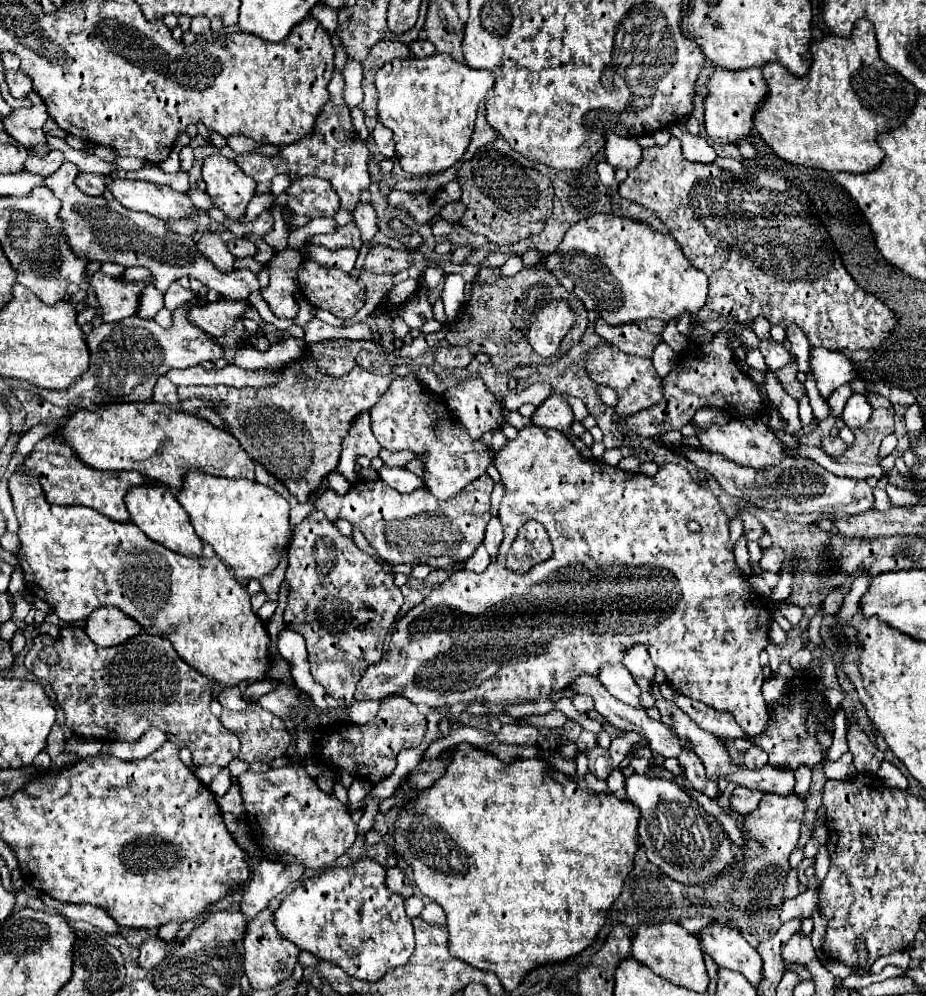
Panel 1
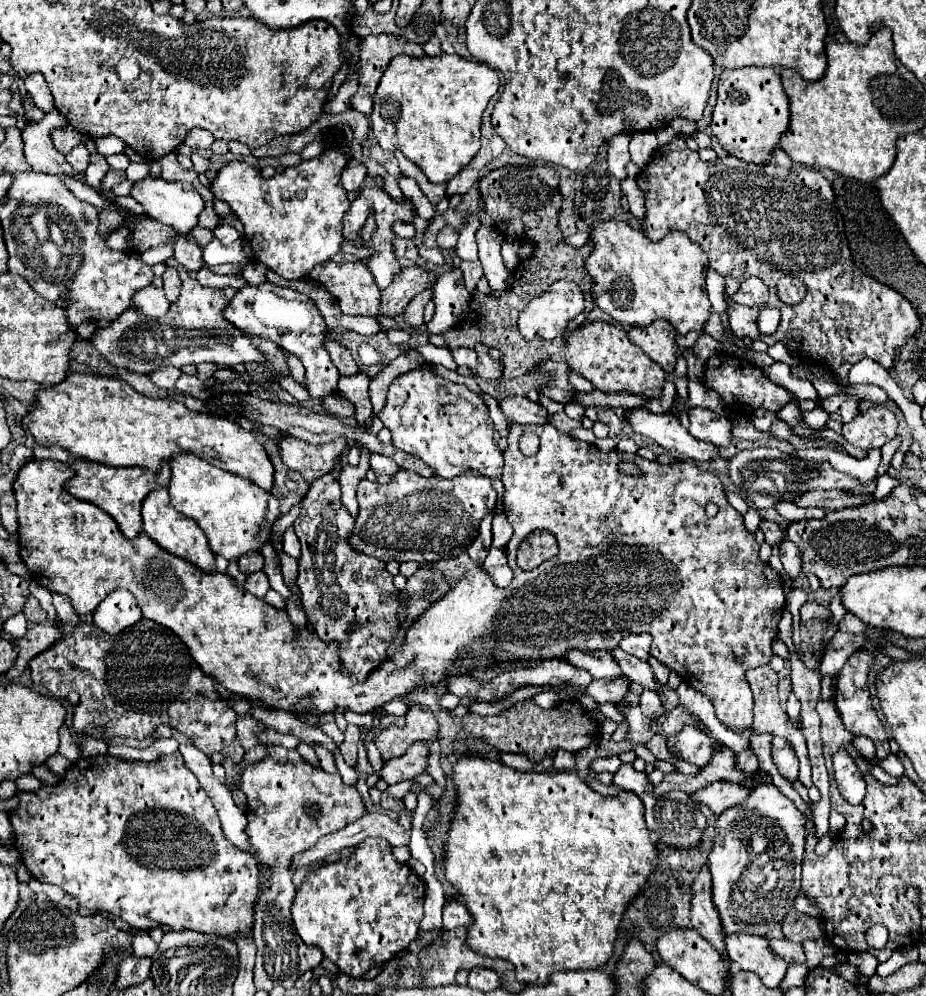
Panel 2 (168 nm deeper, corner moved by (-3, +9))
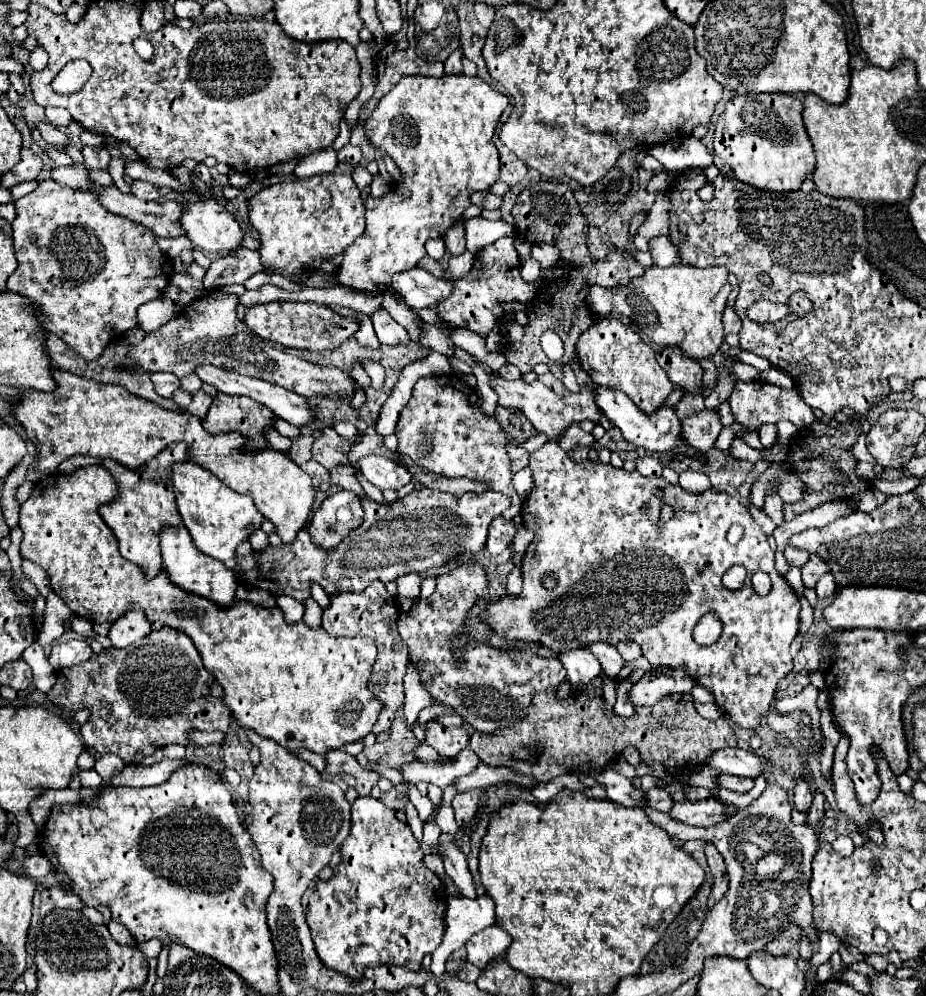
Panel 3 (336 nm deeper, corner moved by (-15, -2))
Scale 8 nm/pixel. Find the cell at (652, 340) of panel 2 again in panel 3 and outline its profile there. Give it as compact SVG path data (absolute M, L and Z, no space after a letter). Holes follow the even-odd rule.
M664 347L658 351L658 365L666 371L668 379L682 387L688 393L704 389L702 383L702 367L696 359L684 359L680 351L672 351L672 347Z

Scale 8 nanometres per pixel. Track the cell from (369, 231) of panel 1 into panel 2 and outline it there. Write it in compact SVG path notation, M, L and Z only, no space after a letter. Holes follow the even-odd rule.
M350 160L348 168L342 172L342 184L344 184L346 190L360 192L360 184L364 182L364 176L366 176L364 164L360 164L356 160Z

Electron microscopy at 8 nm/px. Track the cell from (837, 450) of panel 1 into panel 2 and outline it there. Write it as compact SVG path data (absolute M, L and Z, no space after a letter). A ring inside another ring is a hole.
M886 406L870 408L868 412L858 414L850 424L842 426L842 438L852 446L862 450L882 448L896 436L898 422Z

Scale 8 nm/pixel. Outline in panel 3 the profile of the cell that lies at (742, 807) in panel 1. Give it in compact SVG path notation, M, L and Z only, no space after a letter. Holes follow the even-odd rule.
M704 799L704 801L684 801L684 803L674 803L670 809L670 817L674 821L682 821L686 825L694 827L710 827L716 825L728 815L734 813L732 807L726 807L720 799Z

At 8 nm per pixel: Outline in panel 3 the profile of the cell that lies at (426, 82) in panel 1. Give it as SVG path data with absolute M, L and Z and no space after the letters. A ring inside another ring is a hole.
M444 75L440 79L432 79L432 77L408 77L408 79L402 79L388 95L384 95L384 99L378 103L376 111L372 113L370 119L364 121L364 133L366 137L372 141L374 147L380 147L384 153L388 153L392 157L392 161L398 165L400 169L400 181L394 183L394 189L392 193L384 195L382 199L374 199L374 197L368 197L364 207L366 207L366 229L362 233L362 237L358 237L344 253L342 253L342 263L340 263L340 269L338 269L338 281L344 285L344 287L350 287L350 289L358 289L358 291L366 291L366 293L380 293L384 291L386 287L390 287L390 281L392 281L392 275L398 273L398 271L406 271L406 269L412 269L418 265L418 261L424 257L424 243L432 237L442 237L446 233L446 229L450 225L454 225L454 221L458 221L464 213L466 207L470 207L470 195L476 193L476 191L488 191L492 187L492 183L498 181L500 177L500 159L498 159L498 151L492 143L492 137L494 137L494 129L498 125L498 119L502 115L502 111L510 105L510 99L502 93L498 93L496 89L492 89L486 81L482 81L480 77L468 77L468 75Z

